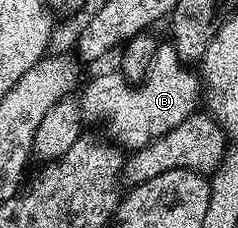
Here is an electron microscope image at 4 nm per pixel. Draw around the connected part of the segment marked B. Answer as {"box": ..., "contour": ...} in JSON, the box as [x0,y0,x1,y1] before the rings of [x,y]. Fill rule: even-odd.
{"box":[78,44,201,152],"contour":[[[166,44],[156,45],[155,55],[149,64],[149,72],[144,76],[143,81],[138,84],[132,84],[118,72],[112,74],[99,74],[87,87],[84,85],[83,98],[78,99],[80,111],[88,123],[107,122],[106,137],[114,145],[127,152],[134,152],[145,148],[153,140],[165,136],[167,132],[173,132],[177,124],[189,120],[191,114],[196,113],[201,106],[201,78],[198,73],[195,74],[190,65],[177,56],[174,45]]]}

